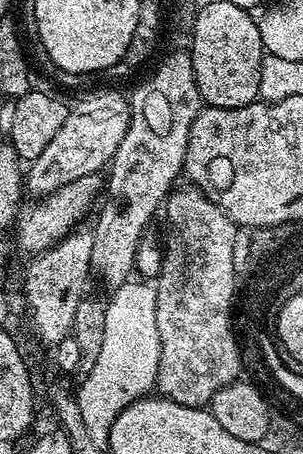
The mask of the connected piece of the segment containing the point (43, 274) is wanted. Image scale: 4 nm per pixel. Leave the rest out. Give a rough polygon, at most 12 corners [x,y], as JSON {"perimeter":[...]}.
{"perimeter":[[93,231],[38,253],[23,296],[31,328],[71,335],[92,279]]}

